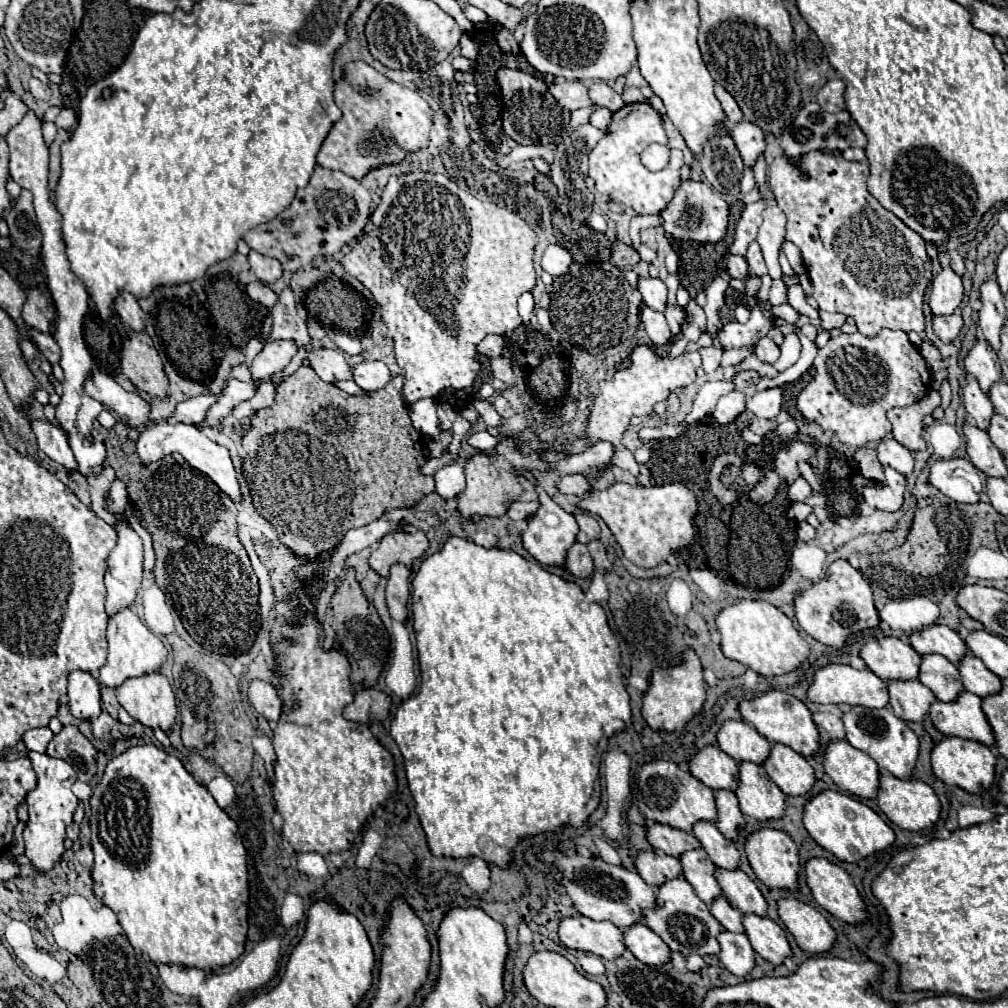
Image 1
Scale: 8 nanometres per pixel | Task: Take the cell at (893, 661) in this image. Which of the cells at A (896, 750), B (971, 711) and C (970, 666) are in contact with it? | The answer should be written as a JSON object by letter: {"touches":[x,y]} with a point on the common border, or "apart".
{"A":"apart","B":"apart","C":"apart"}

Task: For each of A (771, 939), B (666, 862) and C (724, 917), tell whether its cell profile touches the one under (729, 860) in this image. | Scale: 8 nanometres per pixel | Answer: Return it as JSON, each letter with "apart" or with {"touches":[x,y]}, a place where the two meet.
{"A":"apart","B":"apart","C":"apart"}

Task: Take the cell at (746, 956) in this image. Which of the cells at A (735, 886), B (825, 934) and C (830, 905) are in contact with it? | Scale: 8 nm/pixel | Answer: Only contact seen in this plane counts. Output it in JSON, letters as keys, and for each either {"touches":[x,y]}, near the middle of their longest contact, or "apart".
{"A":"apart","B":"apart","C":"apart"}

